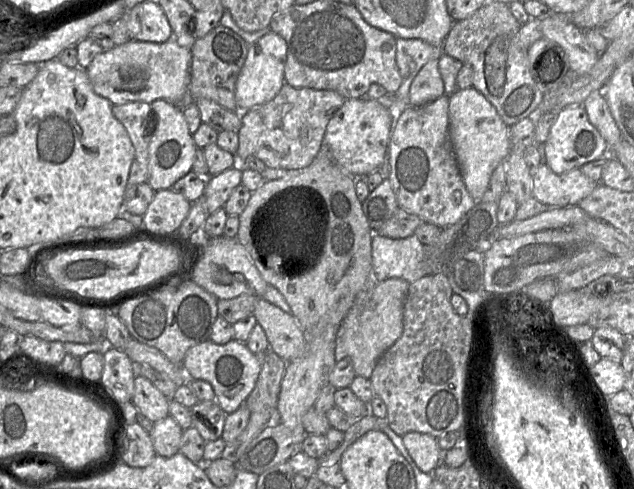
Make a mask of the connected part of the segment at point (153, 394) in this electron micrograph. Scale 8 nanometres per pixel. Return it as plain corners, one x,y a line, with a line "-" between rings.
136,376
134,379
131,402
152,423
169,415
170,400
143,376

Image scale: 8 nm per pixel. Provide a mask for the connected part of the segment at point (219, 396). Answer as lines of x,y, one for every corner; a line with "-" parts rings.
235,339
223,345
206,340
187,350
182,367
189,379
208,382
214,390
219,407
226,414
231,414
245,402
253,390
261,371
261,357
253,354
245,343

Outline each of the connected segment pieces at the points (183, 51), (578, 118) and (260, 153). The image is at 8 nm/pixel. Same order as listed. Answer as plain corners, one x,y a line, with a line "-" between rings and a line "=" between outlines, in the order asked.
174,37
164,43
130,40
125,44
97,54
85,70
94,92
106,98
112,105
122,105
130,102
146,102
150,104
157,99
177,104
182,100
185,93
189,91
191,61
191,49
180,46
=
583,105
567,106
558,111
544,143
546,164
556,174
564,174
584,164
607,155
609,146
599,131
591,124
=
285,83
271,101
248,111
241,111
239,145
233,155
236,156
238,163
253,155
270,168
306,168
318,155
328,122
345,100
335,91
294,88

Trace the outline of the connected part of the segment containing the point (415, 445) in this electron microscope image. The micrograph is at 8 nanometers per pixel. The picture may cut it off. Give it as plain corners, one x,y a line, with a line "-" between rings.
408,432
402,436
402,440
422,472
432,473
442,463
444,452
434,436
420,432

